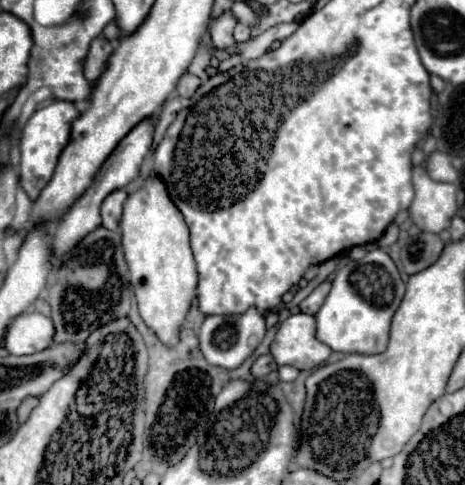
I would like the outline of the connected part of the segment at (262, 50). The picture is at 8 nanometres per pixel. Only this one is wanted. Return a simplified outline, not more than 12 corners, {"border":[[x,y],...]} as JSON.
{"border":[[283,23],[255,39],[237,43],[233,53],[245,59],[263,57],[273,41],[289,37],[299,23]]}

